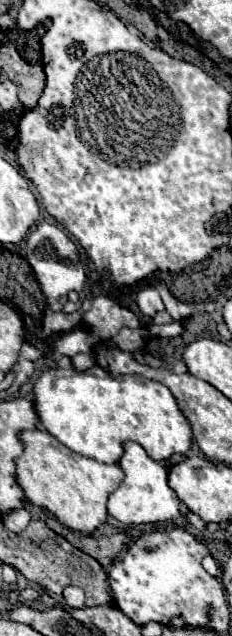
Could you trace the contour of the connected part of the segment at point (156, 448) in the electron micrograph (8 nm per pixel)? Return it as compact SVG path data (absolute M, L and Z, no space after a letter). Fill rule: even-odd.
M99 367L87 371L49 369L33 385L39 423L63 445L101 463L117 463L127 441L139 443L155 461L173 453L185 455L193 445L193 429L171 391L141 375L109 375Z

